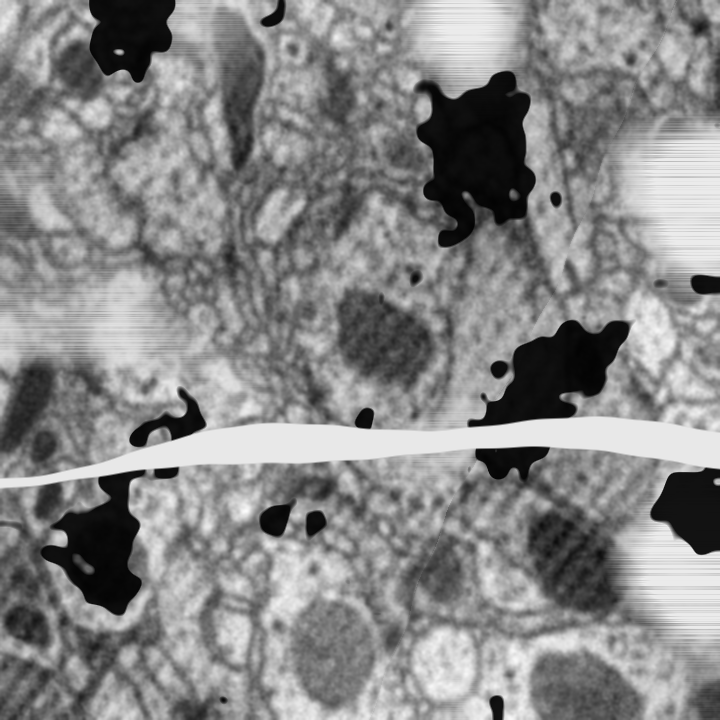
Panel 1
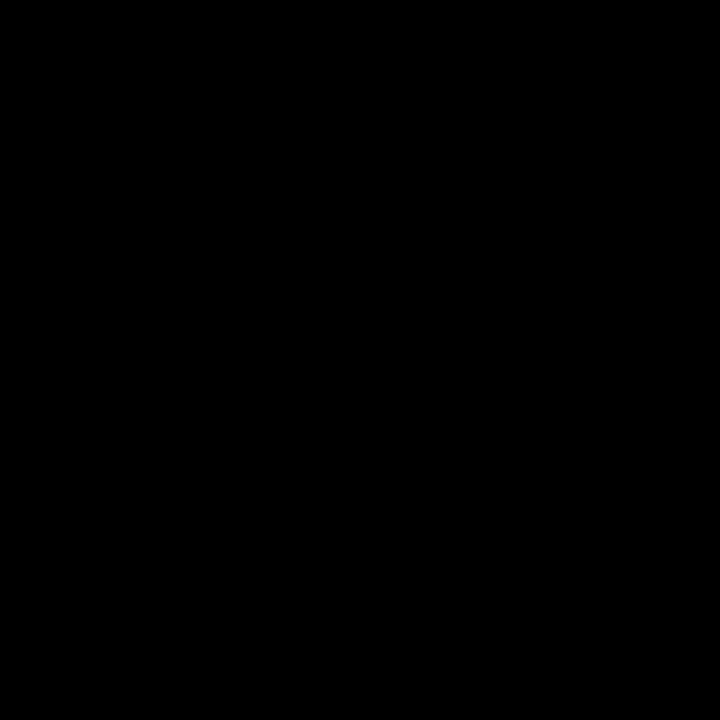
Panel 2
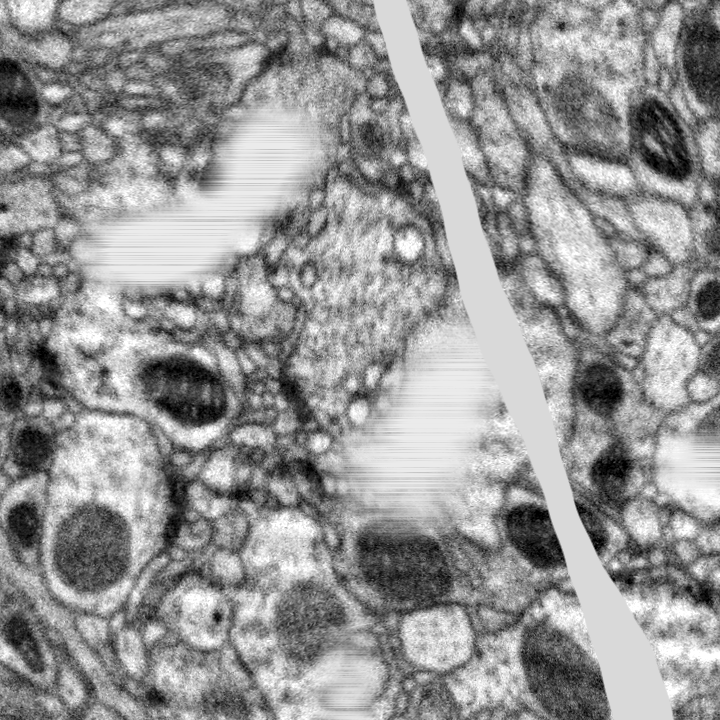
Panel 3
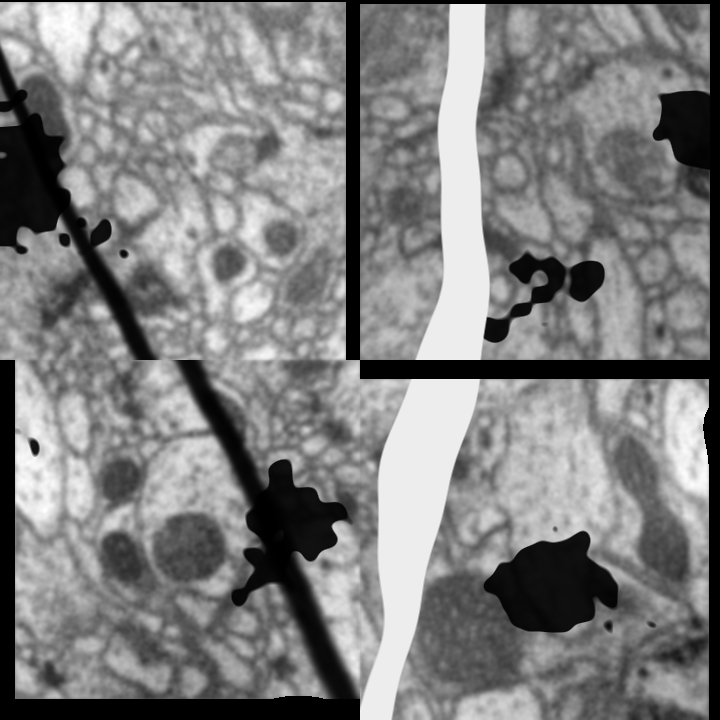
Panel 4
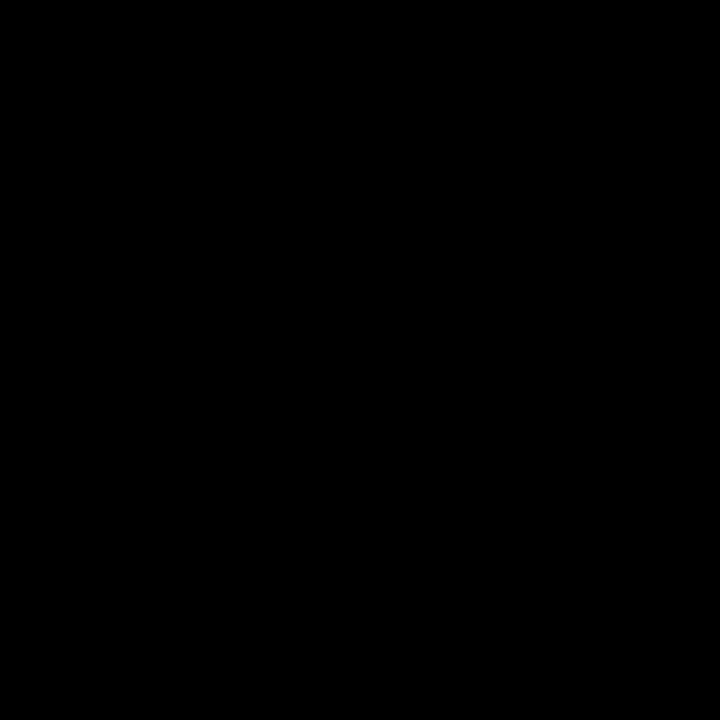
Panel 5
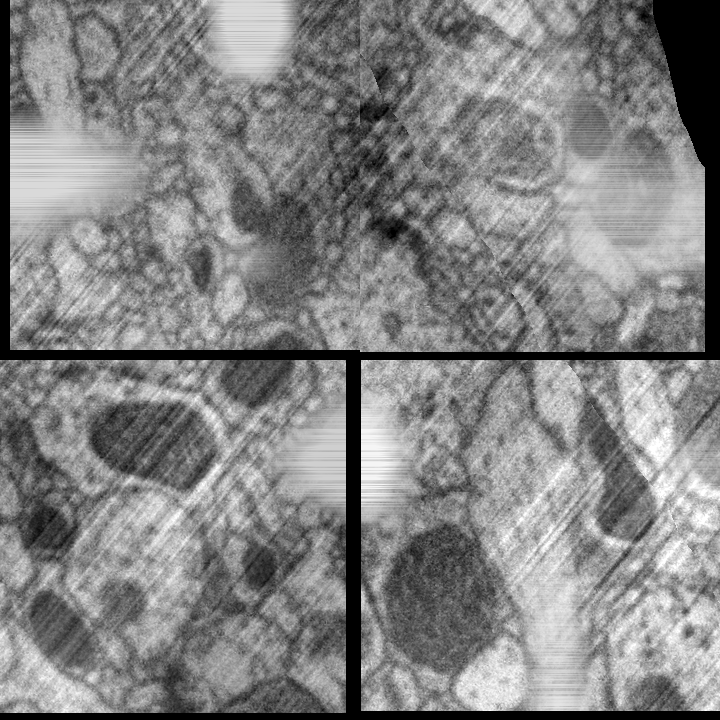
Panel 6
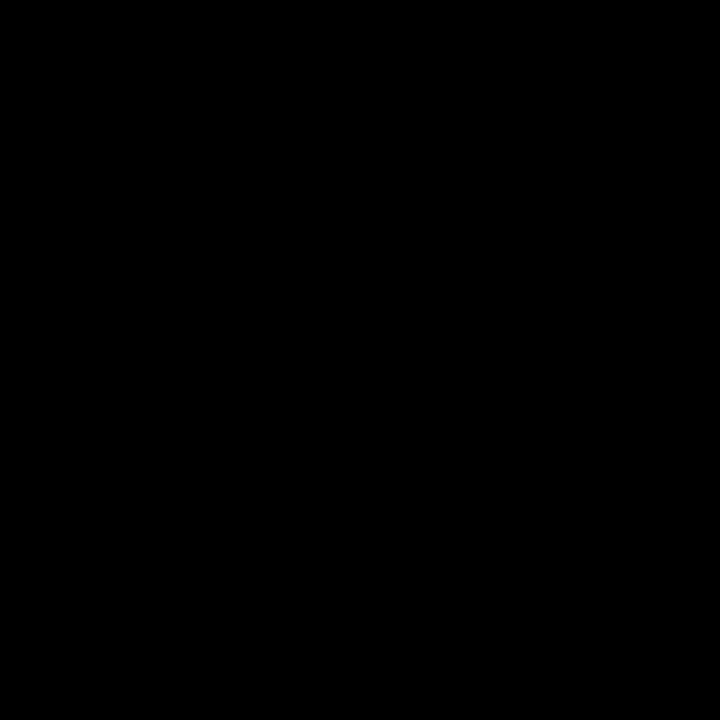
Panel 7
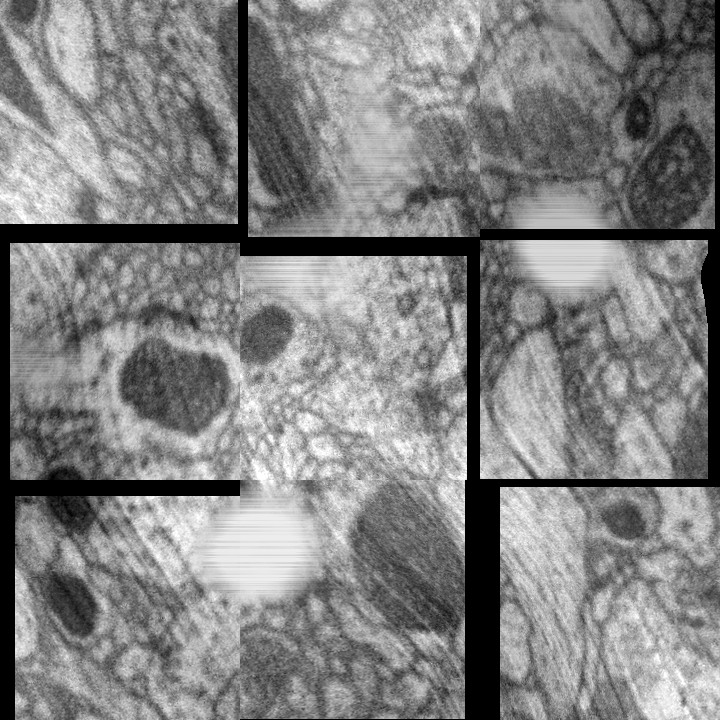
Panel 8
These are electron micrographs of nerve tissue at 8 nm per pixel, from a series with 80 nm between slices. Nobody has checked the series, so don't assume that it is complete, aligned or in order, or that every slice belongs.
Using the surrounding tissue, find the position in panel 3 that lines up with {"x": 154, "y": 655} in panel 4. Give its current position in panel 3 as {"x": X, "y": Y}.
{"x": 41, "y": 657}

